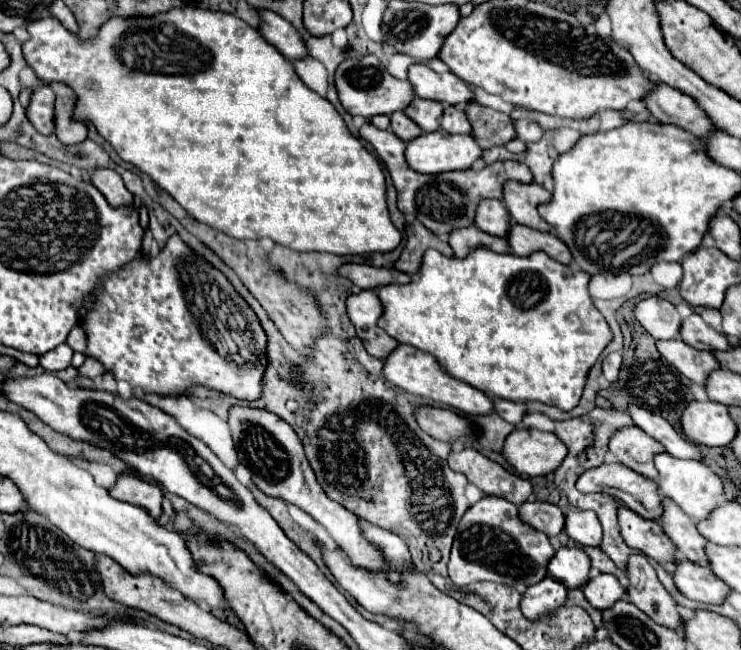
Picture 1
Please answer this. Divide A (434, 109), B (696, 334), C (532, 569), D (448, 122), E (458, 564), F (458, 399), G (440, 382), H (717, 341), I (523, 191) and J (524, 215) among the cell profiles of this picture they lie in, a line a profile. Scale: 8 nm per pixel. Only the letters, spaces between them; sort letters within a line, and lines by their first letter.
A
B H
C E
D
F G
I J

